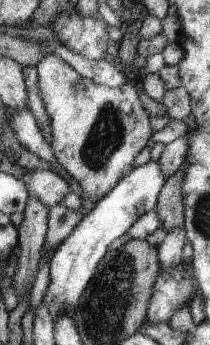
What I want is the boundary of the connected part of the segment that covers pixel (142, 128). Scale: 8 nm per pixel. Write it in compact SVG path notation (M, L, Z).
M50 52L36 68L39 96L52 128L50 146L60 166L82 188L82 207L78 211L72 212L62 206L49 210L44 250L47 253L54 252L97 203L121 182L124 174L134 170L134 160L148 146L154 130L150 126L148 112L142 108L138 90L131 83L119 87L99 85Z

